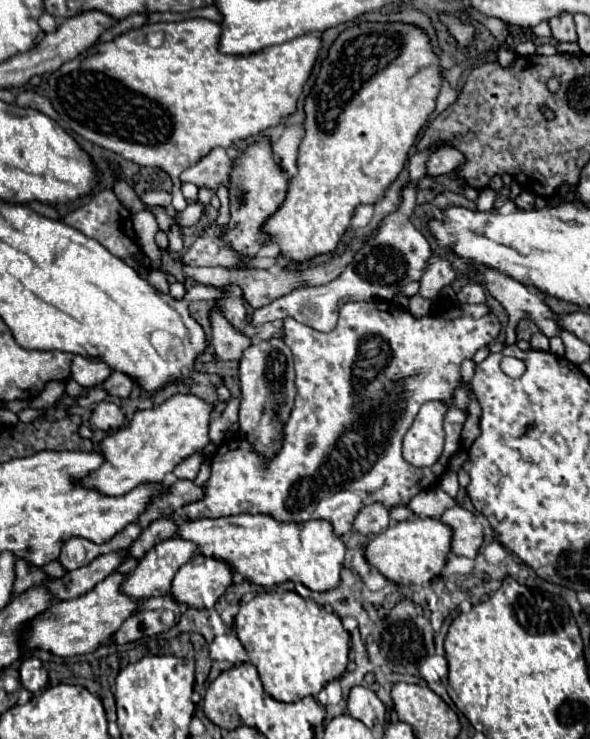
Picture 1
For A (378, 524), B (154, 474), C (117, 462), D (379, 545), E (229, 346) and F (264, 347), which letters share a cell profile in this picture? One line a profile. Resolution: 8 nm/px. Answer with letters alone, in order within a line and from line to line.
A
B C
D
E
F

